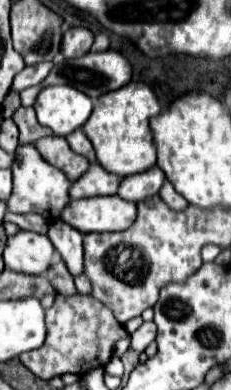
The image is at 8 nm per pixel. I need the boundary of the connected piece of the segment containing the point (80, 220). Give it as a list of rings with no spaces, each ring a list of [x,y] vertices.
[[[95,196],[69,202],[61,218],[79,232],[119,232],[135,222],[137,208],[121,196]]]

